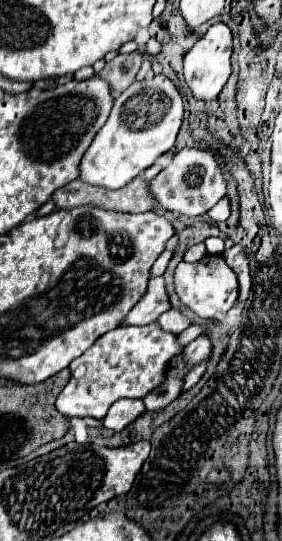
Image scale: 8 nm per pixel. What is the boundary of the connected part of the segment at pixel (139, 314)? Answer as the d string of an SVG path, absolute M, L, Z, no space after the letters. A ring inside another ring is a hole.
M156 276L150 280L148 284L148 294L134 306L134 310L128 314L124 324L148 324L158 320L160 314L168 312L170 306L170 298L166 292L166 282L162 276Z

